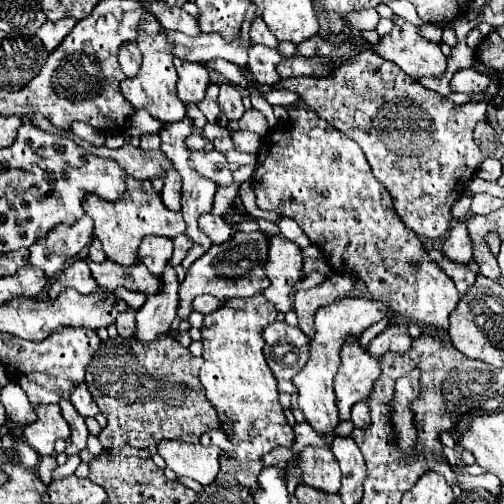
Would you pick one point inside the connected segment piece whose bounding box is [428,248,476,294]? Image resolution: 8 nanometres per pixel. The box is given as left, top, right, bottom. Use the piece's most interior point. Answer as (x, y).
(463, 278)

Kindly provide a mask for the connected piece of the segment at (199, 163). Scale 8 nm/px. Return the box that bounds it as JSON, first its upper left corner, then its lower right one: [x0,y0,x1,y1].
[190,150,234,188]

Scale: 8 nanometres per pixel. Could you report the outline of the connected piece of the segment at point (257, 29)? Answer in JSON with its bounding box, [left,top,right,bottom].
[250,20,278,48]

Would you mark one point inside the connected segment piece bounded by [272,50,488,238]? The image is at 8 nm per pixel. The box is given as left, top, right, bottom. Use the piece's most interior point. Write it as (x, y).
(420, 145)

